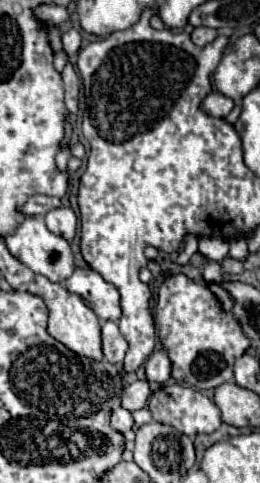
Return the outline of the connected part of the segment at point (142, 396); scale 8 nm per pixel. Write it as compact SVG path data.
M138 379L134 383L130 383L126 389L124 389L124 397L122 397L122 407L128 409L128 411L136 411L136 409L142 409L146 403L148 403L148 397L152 395L150 387L148 387L148 381L146 379Z

